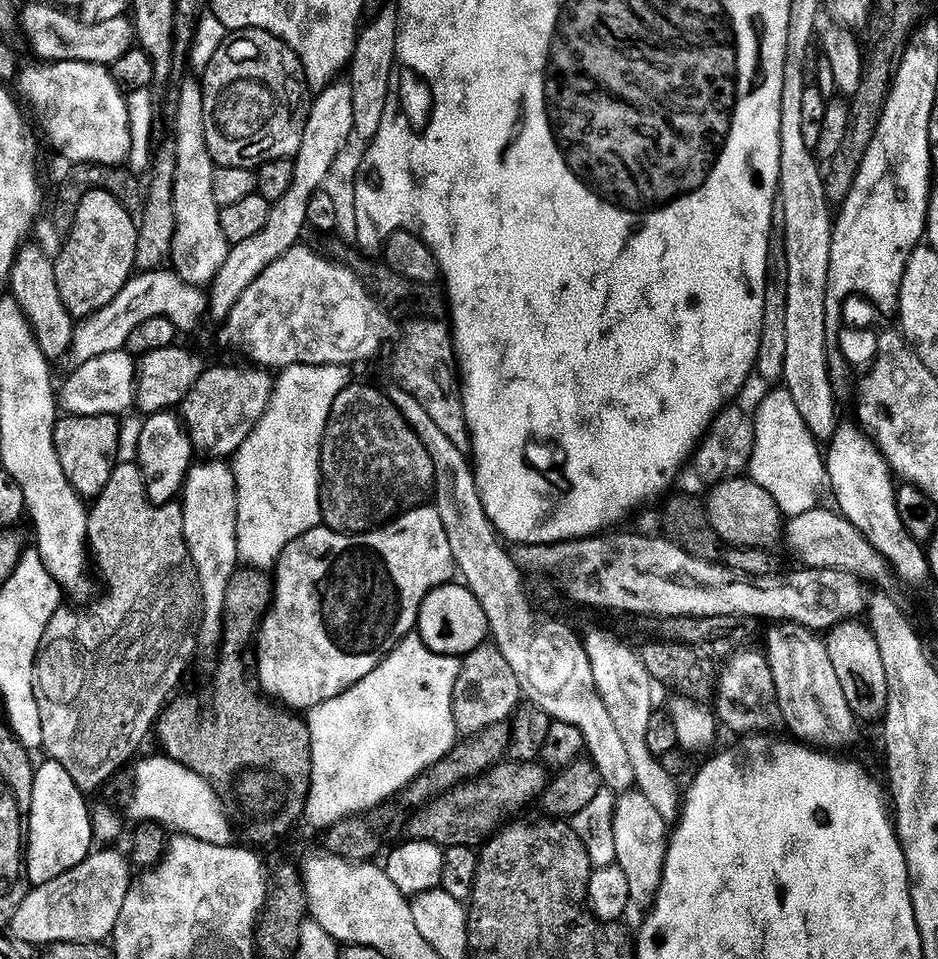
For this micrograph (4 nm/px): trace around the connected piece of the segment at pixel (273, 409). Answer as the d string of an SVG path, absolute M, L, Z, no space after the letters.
M295 364L294 366L283 369L283 371L275 377L272 386L272 397L268 403L266 414L262 414L262 418L256 423L254 430L246 438L246 442L242 442L242 446L236 451L234 459L230 464L232 477L235 480L236 491L236 554L241 565L251 566L256 570L271 569L276 560L279 559L286 545L290 542L294 542L302 534L306 534L310 530L321 527L320 443L324 437L328 415L334 406L334 398L338 398L338 394L342 390L346 390L349 384L353 383L354 376L351 376L348 372L351 371L343 364Z

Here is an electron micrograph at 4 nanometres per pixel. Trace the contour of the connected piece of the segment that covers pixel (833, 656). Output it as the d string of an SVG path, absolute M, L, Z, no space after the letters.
M845 622L837 624L827 633L826 643L830 656L830 666L834 668L834 674L838 677L838 682L840 682L842 692L846 697L847 705L850 706L851 712L855 714L857 721L863 723L864 721L879 721L888 707L888 683L886 682L886 672L882 667L878 644L874 642L874 634L870 631L867 623Z

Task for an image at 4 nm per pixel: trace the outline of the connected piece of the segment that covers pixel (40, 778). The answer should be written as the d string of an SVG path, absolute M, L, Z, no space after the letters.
M47 758L35 765L33 797L26 819L26 880L29 885L54 882L62 874L83 864L93 851L94 818L89 812L85 793L74 786L70 774Z

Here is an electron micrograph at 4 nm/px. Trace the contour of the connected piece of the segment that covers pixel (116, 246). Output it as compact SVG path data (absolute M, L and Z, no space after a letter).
M91 188L84 193L74 205L72 223L67 229L68 237L60 248L60 253L55 253L54 278L58 278L58 294L62 294L62 302L68 307L68 311L76 318L87 318L98 310L102 310L122 290L122 286L131 280L136 268L136 247L138 246L138 234L140 233L137 221L132 220L129 209L114 194L110 194L101 188Z

